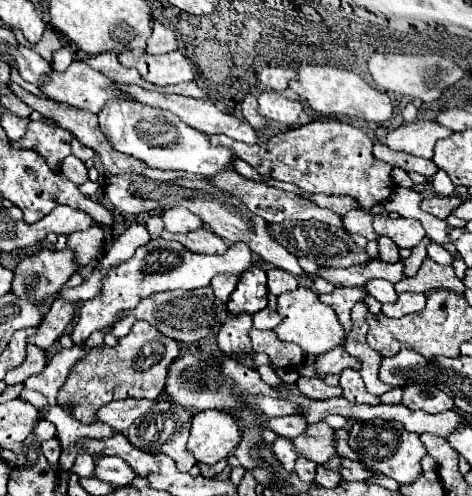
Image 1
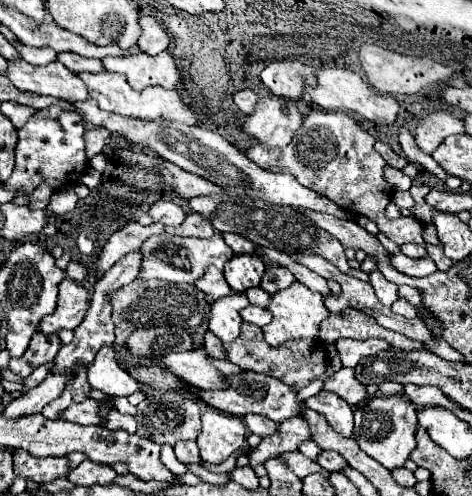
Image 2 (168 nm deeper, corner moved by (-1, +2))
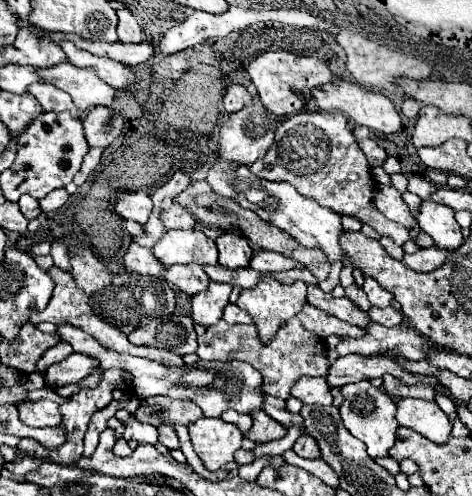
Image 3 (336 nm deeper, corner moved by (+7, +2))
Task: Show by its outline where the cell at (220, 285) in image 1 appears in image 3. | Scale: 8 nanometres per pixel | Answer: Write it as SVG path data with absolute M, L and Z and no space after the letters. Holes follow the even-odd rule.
M186 263L186 265L172 265L164 271L164 279L178 287L186 295L194 295L198 291L204 291L208 285L208 275L204 273L202 265Z

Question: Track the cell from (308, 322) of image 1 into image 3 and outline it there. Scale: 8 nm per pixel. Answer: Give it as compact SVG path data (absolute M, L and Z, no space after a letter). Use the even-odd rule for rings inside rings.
M260 277L258 285L244 289L236 305L254 317L254 325L262 341L268 341L286 319L294 317L306 303L306 283L284 285L274 277Z

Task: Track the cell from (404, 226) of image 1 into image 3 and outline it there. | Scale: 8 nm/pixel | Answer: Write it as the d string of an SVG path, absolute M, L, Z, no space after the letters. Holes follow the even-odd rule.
M300 111L294 117L288 117L280 123L278 139L272 143L272 149L268 149L264 159L252 163L250 171L268 181L286 181L294 185L300 195L318 201L322 207L334 209L338 215L356 217L382 237L390 237L396 245L404 245L410 239L408 229L386 219L374 207L372 191L376 183L370 175L370 165L356 145L348 119L340 113Z

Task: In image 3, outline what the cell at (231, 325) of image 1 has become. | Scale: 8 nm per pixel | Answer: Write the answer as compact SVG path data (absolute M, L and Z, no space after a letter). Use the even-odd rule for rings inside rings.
M210 281L204 293L192 295L192 319L206 327L214 325L222 317L230 291L232 291L232 285Z

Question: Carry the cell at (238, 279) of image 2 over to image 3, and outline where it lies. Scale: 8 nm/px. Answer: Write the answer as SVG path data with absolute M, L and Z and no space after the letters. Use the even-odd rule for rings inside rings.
M240 231L222 233L216 239L216 245L218 245L218 255L220 255L220 265L230 267L230 269L248 267L248 261L252 257L252 249L248 247L244 233L240 233Z

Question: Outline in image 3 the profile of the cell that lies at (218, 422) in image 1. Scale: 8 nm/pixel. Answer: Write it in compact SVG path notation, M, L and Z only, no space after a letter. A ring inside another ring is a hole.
M202 417L188 425L196 455L208 471L218 471L222 465L234 461L234 451L242 445L242 433L236 425L222 419Z

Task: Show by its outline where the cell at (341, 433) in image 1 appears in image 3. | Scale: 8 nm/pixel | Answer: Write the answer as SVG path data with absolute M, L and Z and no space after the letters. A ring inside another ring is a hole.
M264 395L264 409L262 411L266 411L272 419L276 419L280 425L284 425L284 427L290 427L290 425L294 425L294 423L298 423L298 425L302 425L302 417L300 415L292 415L292 413L288 413L286 409L284 409L284 401L282 399L276 399L276 397L272 397L272 395Z

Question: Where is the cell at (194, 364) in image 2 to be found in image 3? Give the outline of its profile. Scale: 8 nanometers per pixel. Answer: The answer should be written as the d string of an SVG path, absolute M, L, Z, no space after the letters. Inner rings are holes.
M50 267L50 269L48 269L48 275L50 275L50 277L54 279L54 283L56 283L54 293L52 293L52 297L50 297L50 301L48 301L48 307L46 307L44 311L40 311L40 313L34 313L34 315L30 317L30 323L34 323L34 325L40 323L40 321L50 321L50 323L54 323L54 325L68 323L68 325L80 327L80 329L84 329L86 333L90 333L92 337L96 337L96 341L100 341L106 349L120 351L120 353L130 353L130 355L144 357L144 359L154 359L154 361L164 363L164 365L168 365L168 367L182 367L182 365L184 365L182 357L178 357L178 355L174 355L174 353L168 353L166 349L158 349L158 347L136 347L136 345L132 345L132 343L128 341L126 333L122 333L120 329L112 327L112 325L104 323L100 317L96 317L94 311L92 311L90 305L88 305L88 295L82 293L82 289L76 285L74 277L72 277L68 271L62 271L62 269L58 269L58 267Z

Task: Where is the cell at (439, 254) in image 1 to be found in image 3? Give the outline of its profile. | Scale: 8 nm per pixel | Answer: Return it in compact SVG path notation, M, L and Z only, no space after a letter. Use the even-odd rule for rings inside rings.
M380 237L380 241L378 241L382 247L384 247L384 251L392 257L392 259L402 259L404 257L404 251L402 251L402 247L398 247L392 239L384 239L384 237Z

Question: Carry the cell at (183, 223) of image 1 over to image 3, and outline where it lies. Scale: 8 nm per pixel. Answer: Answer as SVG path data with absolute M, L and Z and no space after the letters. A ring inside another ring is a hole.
M144 189L138 191L122 191L116 197L114 203L114 211L122 217L122 219L132 219L136 223L146 223L150 213L152 213L152 199L150 193Z

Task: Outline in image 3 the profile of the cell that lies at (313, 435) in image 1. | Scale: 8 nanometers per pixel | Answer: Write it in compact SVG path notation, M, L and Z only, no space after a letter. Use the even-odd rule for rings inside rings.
M262 409L256 413L250 413L252 417L252 429L248 431L248 439L266 443L272 439L282 439L286 435L286 427L282 427L278 421L268 417Z

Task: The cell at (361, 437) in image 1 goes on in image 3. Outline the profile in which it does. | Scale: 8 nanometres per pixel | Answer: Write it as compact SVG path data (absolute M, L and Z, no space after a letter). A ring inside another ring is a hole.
M358 381L358 383L344 385L340 393L344 395L344 401L340 405L340 417L342 417L344 427L366 445L366 453L372 459L388 457L388 449L396 441L396 429L398 429L398 421L394 417L396 403L382 389L372 387L370 381Z

